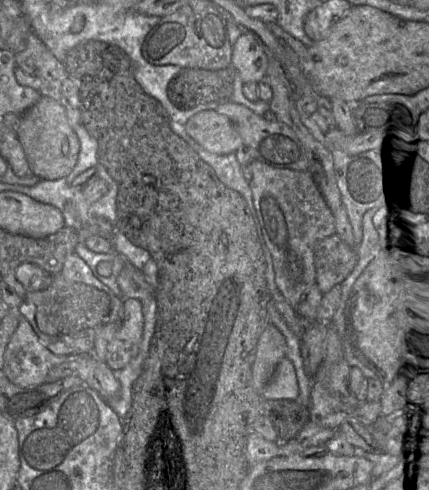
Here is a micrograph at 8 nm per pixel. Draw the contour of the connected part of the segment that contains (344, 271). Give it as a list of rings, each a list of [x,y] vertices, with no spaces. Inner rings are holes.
[[[335,233],[318,241],[314,247],[315,283],[322,294],[341,284],[352,272],[357,260],[357,249]]]

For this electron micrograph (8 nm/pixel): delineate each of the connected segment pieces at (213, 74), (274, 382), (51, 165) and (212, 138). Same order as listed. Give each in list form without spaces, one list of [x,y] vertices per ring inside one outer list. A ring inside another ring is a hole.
[[[231,66],[218,70],[182,68],[181,72],[170,80],[167,95],[171,102],[181,109],[192,109],[203,103],[227,103],[231,101],[233,93],[235,71]]]
[[[284,357],[277,365],[270,381],[261,391],[265,400],[297,400],[299,387],[292,362]]]
[[[48,96],[28,109],[21,118],[18,138],[32,173],[41,179],[67,177],[73,170],[80,151],[80,141],[72,129],[66,106]]]
[[[216,109],[203,110],[192,116],[186,130],[204,149],[219,155],[236,153],[243,144],[230,118]]]

